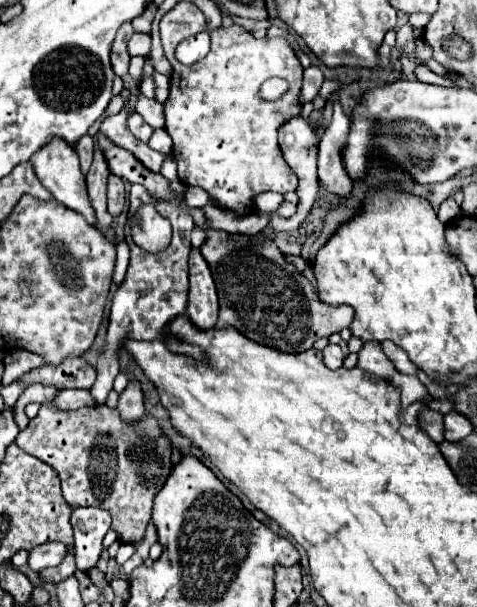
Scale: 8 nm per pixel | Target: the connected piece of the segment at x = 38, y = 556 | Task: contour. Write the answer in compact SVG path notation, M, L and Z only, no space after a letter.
M63 542L41 544L29 552L29 566L37 572L41 572L43 568L49 568L49 566L57 566L67 556L67 550L69 550L69 546Z

